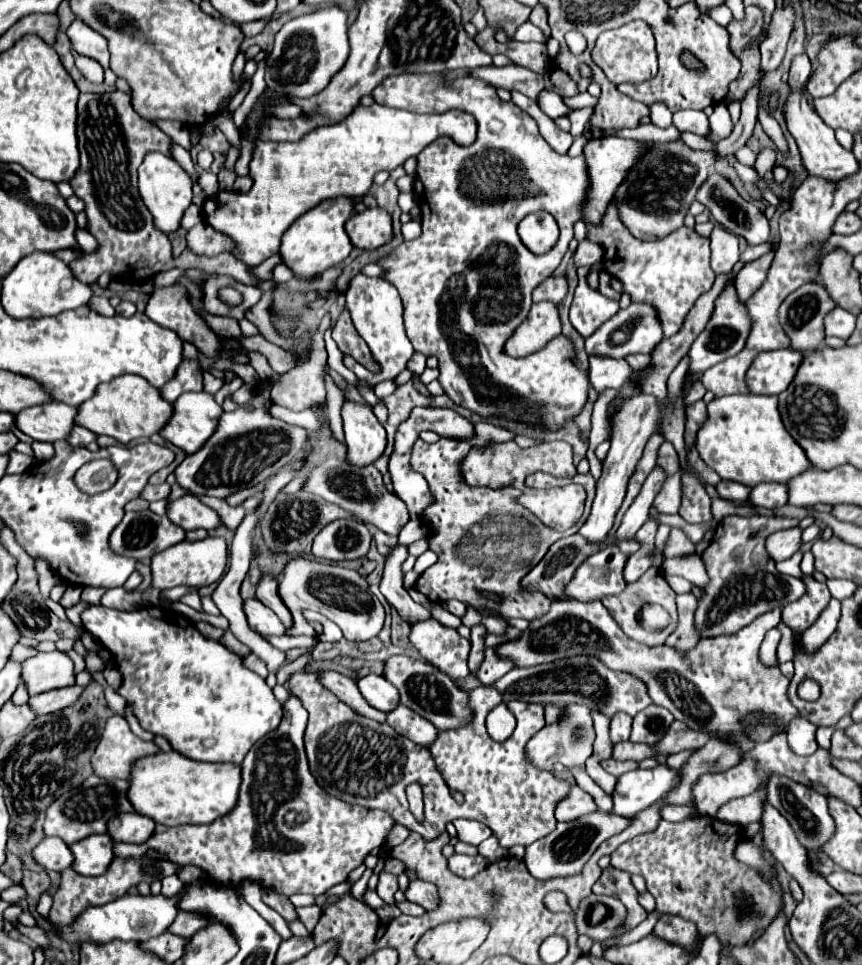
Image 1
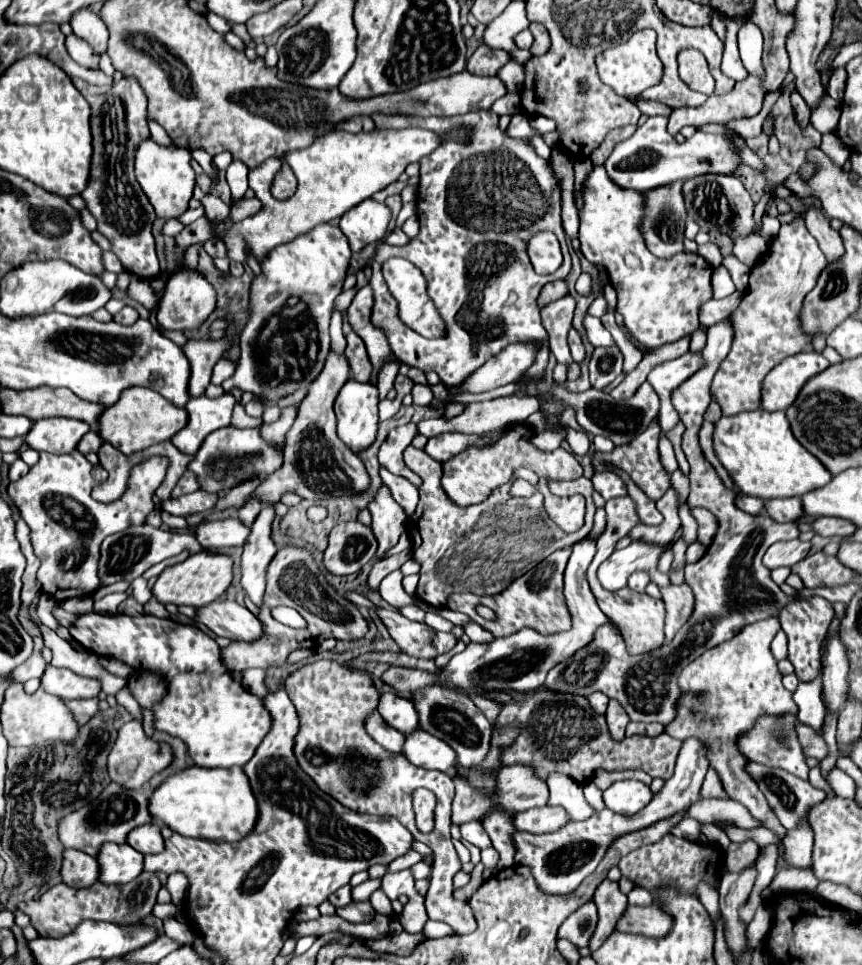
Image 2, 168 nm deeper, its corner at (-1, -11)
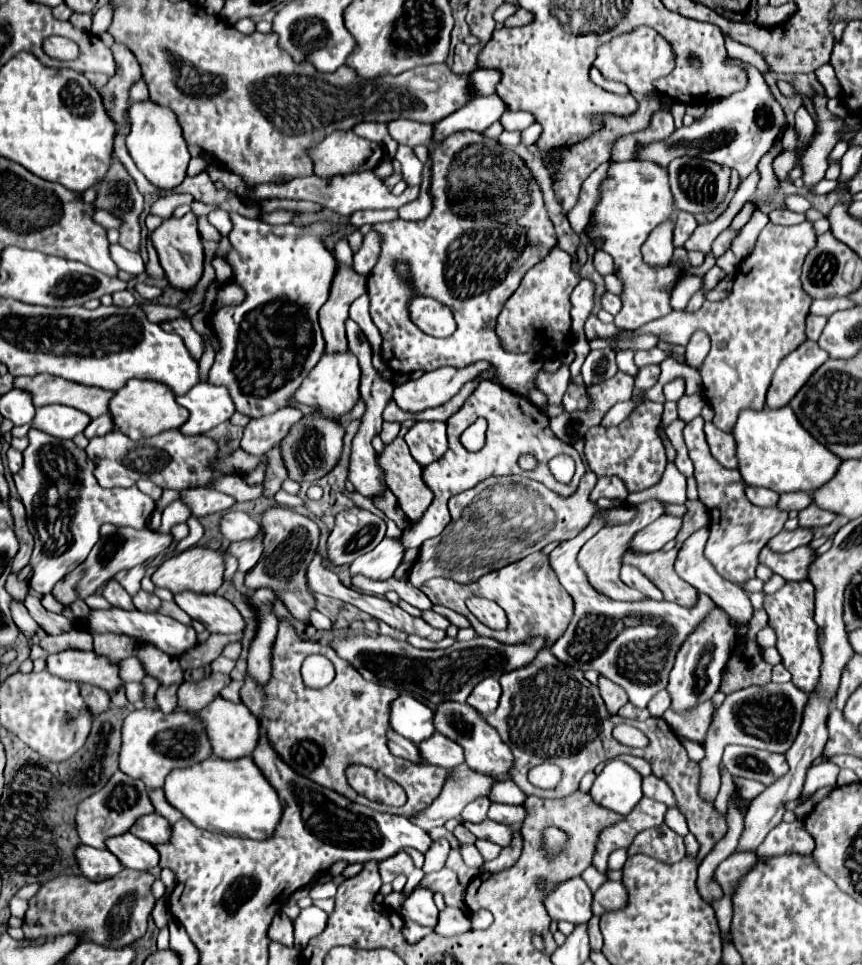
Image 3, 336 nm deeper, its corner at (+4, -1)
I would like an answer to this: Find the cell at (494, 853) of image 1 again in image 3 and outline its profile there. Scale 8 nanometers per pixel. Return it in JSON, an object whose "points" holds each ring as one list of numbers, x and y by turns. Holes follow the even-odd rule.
{"points":[[476,840,476,848,484,856,484,860,494,860,500,854,500,850,502,850,502,846,492,844,488,840]]}

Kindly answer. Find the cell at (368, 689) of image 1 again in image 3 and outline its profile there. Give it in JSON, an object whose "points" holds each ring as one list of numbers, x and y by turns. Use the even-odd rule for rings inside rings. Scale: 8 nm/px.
{"points":[[402,694,400,698,396,698,396,702,392,702,392,716,390,716,392,730,416,744,434,734,436,728,432,718,434,718,432,708,428,708,426,704,418,702,412,696]]}

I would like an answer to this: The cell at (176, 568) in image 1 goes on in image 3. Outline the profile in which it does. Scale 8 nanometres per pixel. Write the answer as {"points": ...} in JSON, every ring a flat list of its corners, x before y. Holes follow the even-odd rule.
{"points":[[188,548,182,554,166,560,152,576,152,582,160,588,168,588,172,594,192,590,200,594,212,594,222,586,224,558,210,548]]}

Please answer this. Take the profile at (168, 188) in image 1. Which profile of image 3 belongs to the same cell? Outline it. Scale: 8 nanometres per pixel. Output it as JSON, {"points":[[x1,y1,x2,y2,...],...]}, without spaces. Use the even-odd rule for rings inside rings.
{"points":[[144,100,144,102,134,102,130,106,130,122,132,122,132,132,126,144,138,170,156,188,166,188,166,190,176,188,186,178,186,168,190,162,190,152,186,140,182,138,182,128,178,124,176,114,166,106,160,106,152,100]]}

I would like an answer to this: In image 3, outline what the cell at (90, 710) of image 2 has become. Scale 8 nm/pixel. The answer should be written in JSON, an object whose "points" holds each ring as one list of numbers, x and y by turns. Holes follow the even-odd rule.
{"points":[[82,684,82,698,88,702,92,714,102,714,110,708,110,694,98,686,92,686,92,684]]}

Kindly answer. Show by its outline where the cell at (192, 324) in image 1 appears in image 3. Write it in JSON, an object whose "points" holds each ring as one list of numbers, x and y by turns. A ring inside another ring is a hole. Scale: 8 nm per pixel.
{"points":[[188,212,182,218,170,216,170,218,162,220,162,224,152,232,152,242,154,242,154,248,158,252,160,266,164,268,168,282,176,288,192,290,202,276,202,262,204,262,202,238,200,238,200,232,196,228,196,216,192,212]]}

